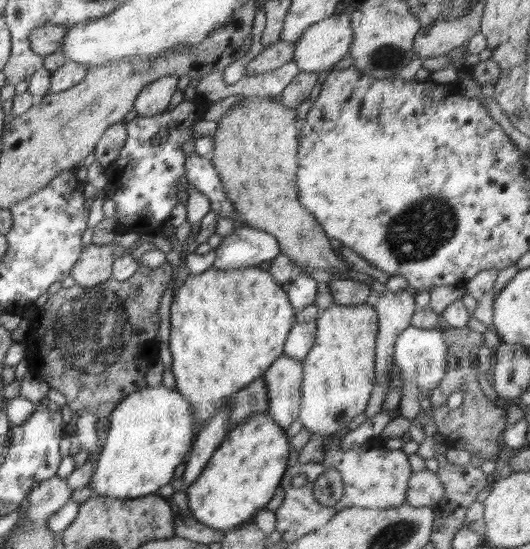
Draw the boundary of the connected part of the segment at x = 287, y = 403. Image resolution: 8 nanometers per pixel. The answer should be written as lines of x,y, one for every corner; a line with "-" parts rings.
283,354
262,376
269,392
266,412
285,431
297,420
300,411
302,364

